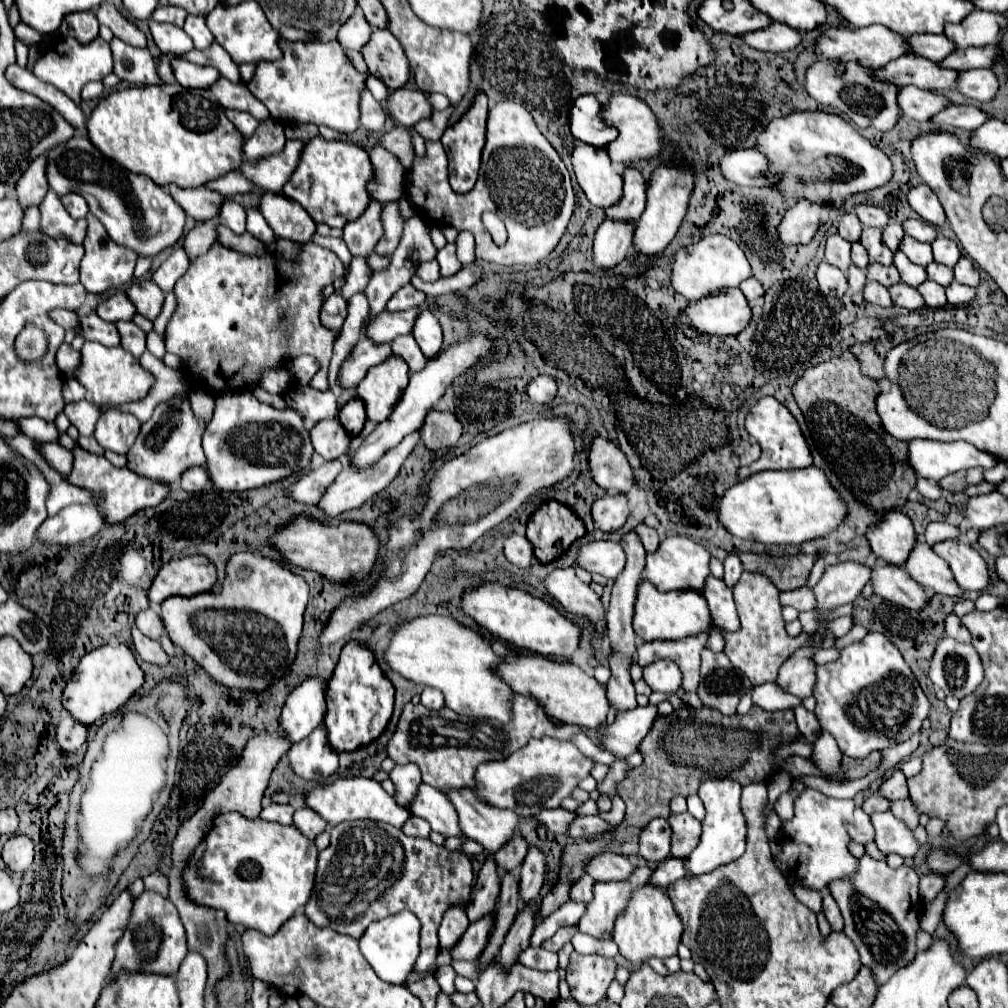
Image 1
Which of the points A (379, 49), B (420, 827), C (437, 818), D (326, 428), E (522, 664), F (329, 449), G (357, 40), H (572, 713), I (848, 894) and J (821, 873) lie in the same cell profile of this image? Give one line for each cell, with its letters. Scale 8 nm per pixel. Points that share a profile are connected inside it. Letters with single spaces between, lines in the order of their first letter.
A
B
C
D F
E H
G
I
J

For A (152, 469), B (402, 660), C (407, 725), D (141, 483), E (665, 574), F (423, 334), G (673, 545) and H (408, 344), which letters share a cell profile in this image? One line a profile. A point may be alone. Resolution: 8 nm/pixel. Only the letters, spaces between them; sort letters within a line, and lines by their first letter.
A
B
C
D
E G
F
H

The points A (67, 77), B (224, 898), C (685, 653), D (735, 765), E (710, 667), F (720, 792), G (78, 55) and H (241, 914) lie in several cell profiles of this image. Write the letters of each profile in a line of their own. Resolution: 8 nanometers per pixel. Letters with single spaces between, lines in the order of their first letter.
A G
B H
C
D
E
F

